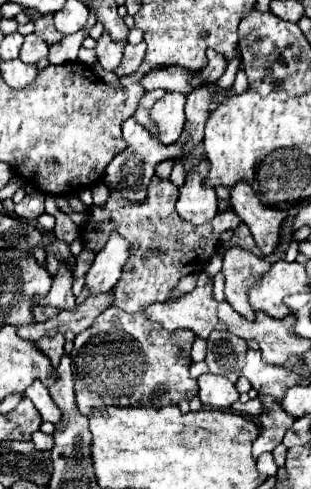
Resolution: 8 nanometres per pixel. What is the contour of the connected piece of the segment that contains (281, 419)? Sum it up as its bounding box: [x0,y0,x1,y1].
[253,395,295,459]

